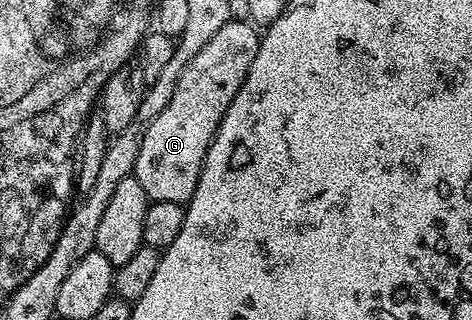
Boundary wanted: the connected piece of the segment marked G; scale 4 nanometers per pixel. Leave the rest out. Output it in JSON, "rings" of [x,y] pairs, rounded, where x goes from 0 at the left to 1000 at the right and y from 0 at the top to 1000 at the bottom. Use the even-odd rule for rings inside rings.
{"rings":[[[485,66],[430,141],[411,188],[394,200],[352,338],[309,400],[284,550],[301,575],[301,600],[309,600],[316,631],[360,625],[394,638],[411,613],[436,475],[551,147],[544,84],[532,66],[515,66]]]}

